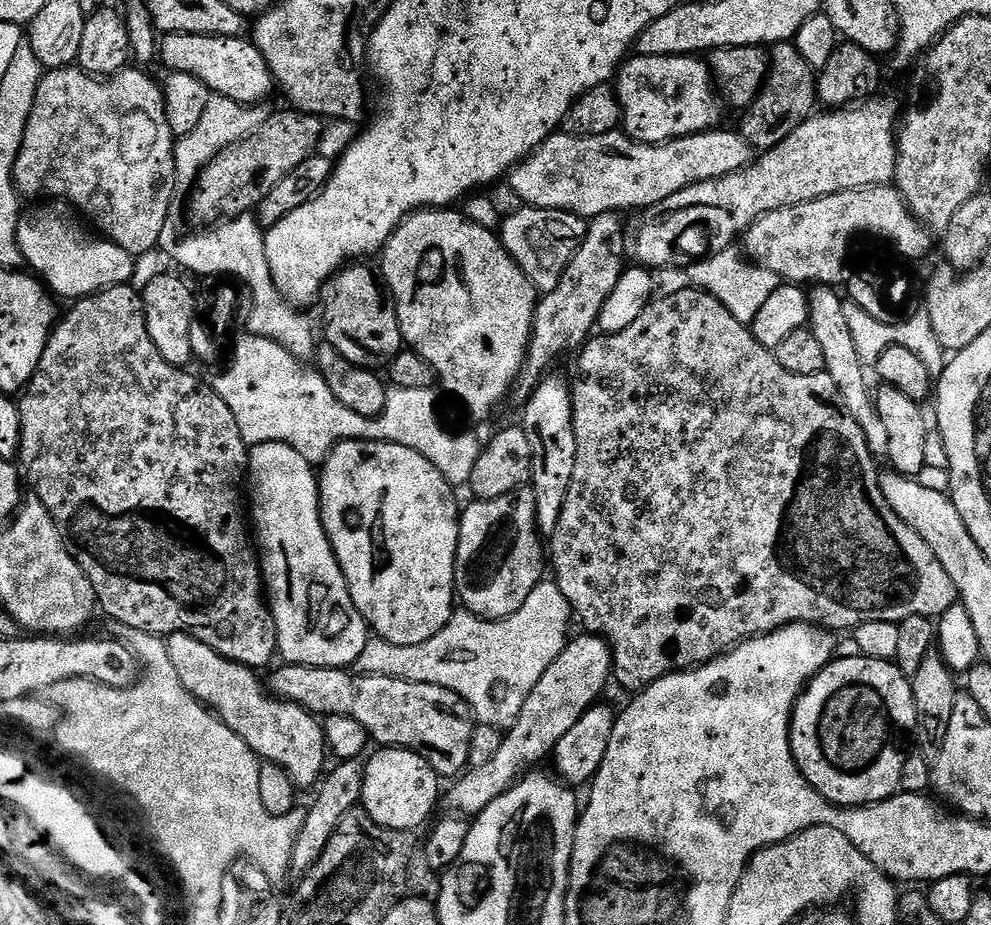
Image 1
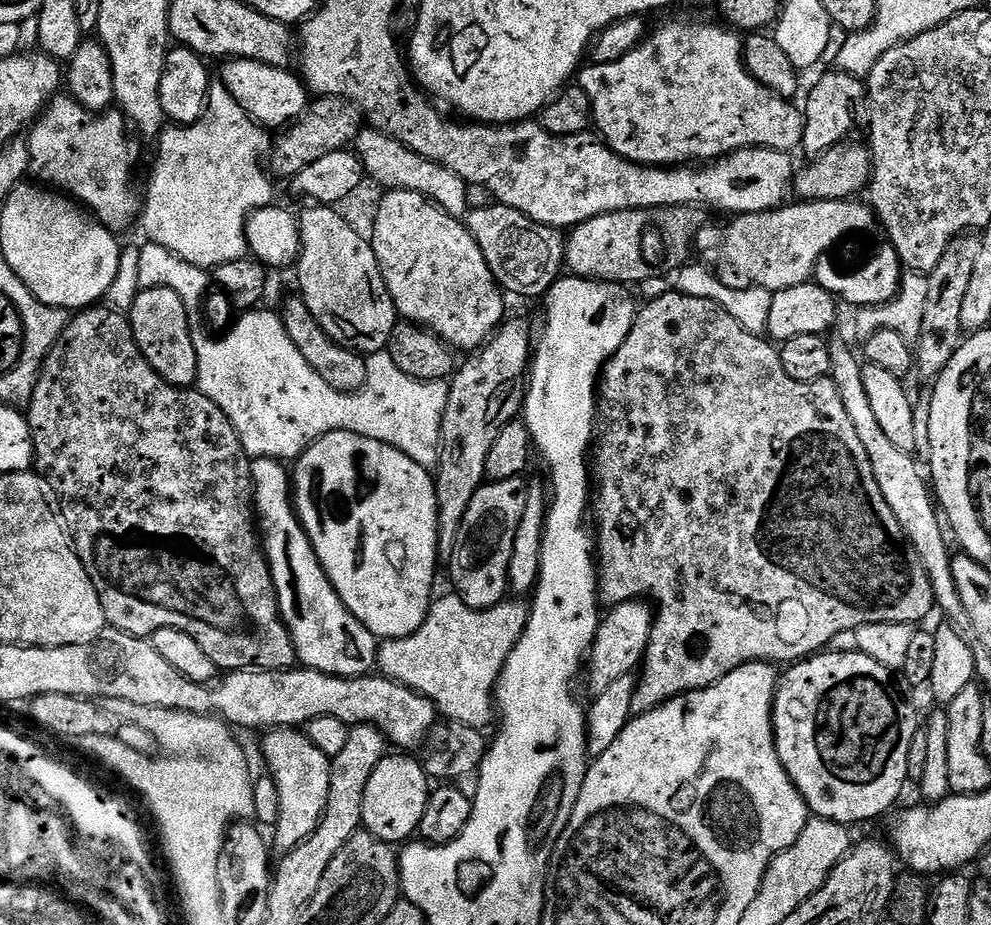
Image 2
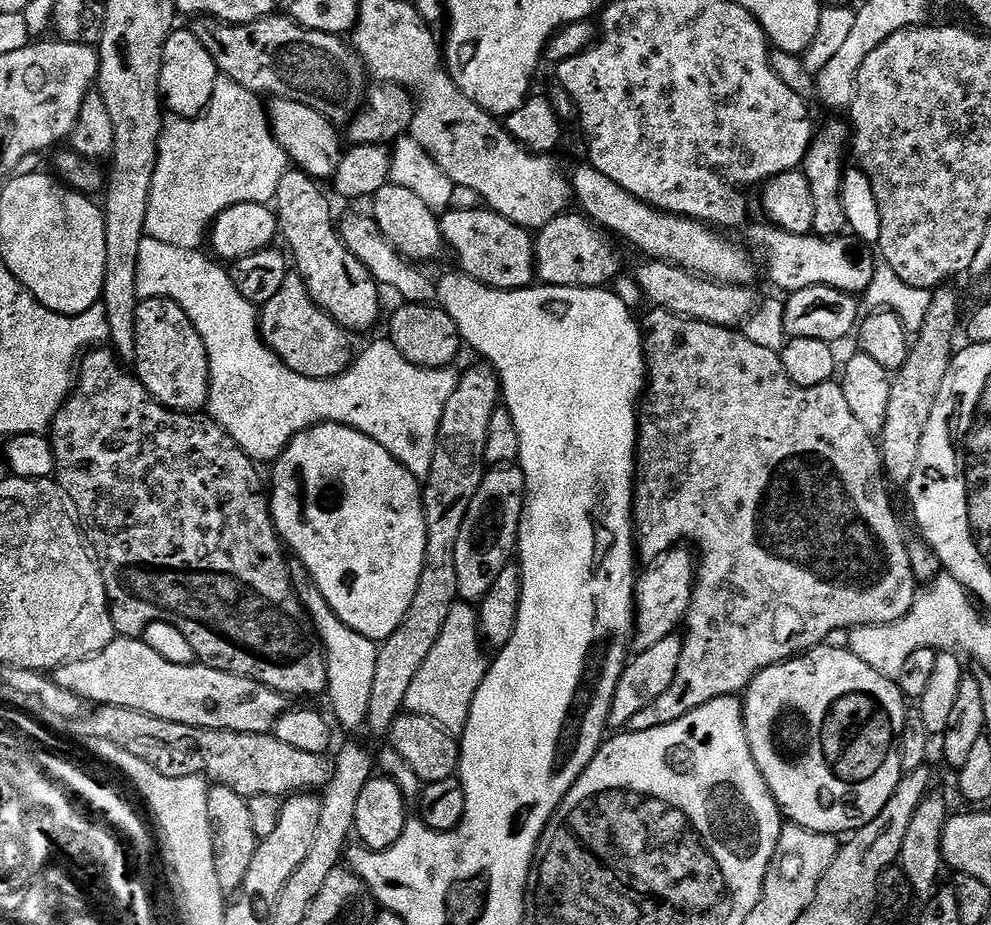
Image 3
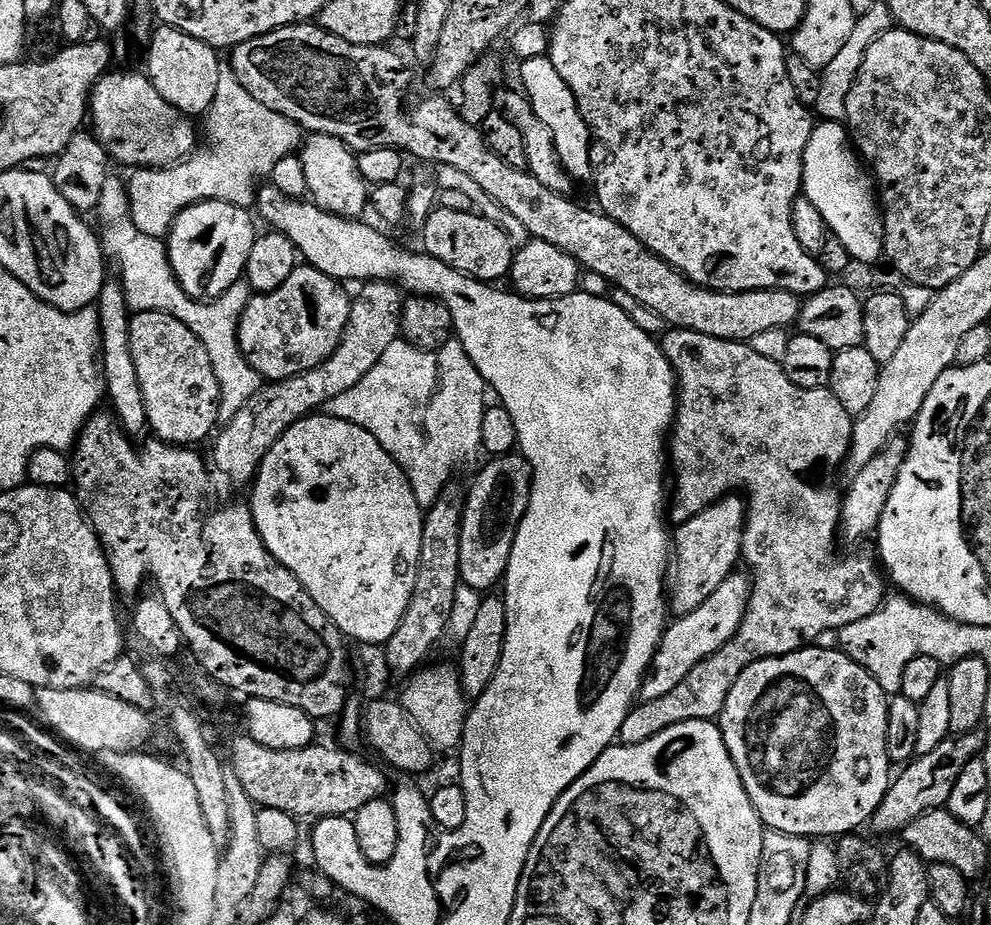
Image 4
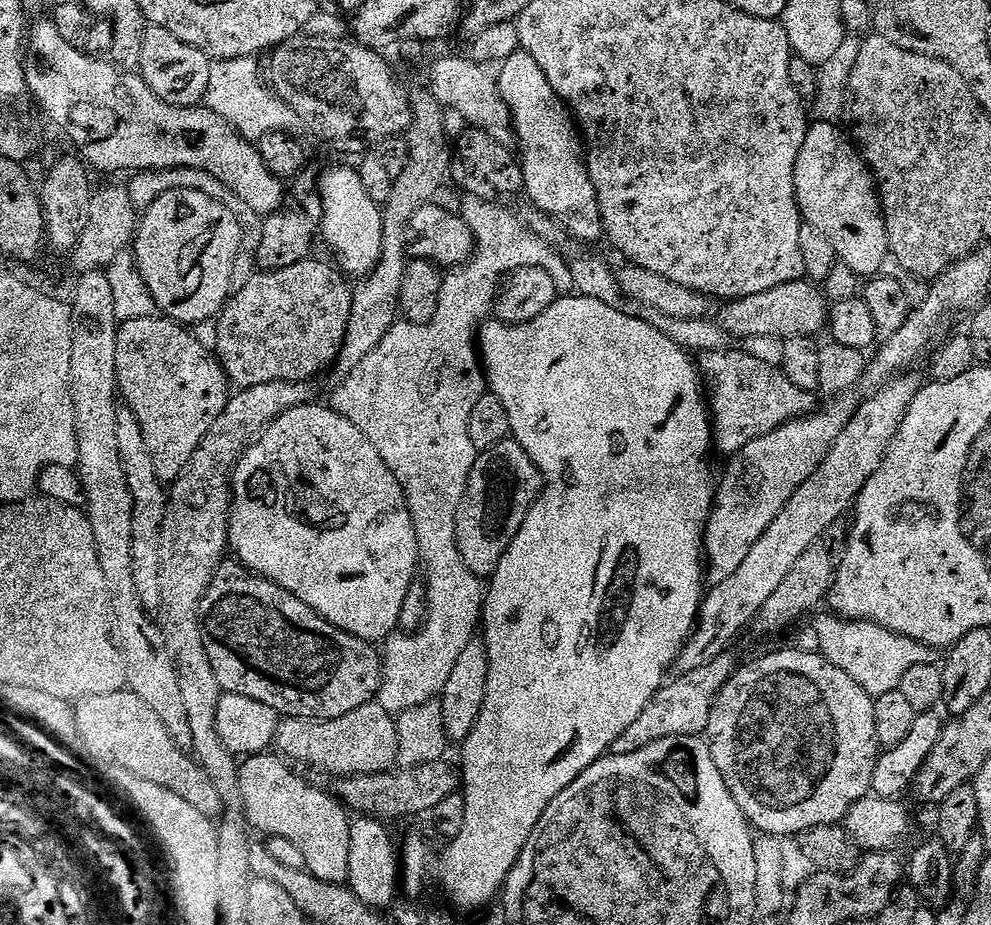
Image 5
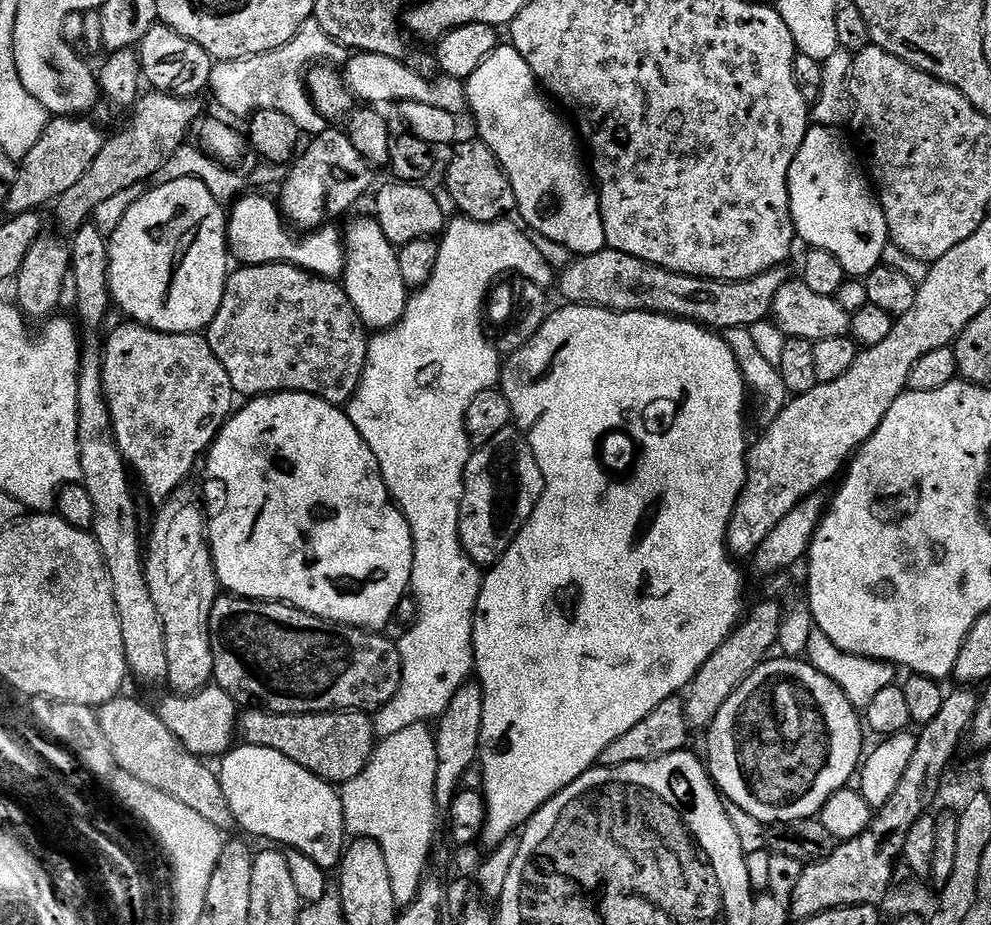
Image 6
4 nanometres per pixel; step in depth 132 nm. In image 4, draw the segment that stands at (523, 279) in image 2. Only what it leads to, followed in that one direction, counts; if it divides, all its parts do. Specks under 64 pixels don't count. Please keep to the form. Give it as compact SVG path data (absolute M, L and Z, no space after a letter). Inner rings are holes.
M437 207L422 225L423 251L446 262L454 270L473 276L475 280L500 282L512 268L517 249L512 239L496 225L495 219L479 216L476 212L459 212L456 208Z

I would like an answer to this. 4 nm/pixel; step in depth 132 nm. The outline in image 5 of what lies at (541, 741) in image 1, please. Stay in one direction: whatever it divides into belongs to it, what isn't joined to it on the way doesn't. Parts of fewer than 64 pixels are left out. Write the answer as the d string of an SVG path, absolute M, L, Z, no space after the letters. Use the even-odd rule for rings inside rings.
M833 399L833 404L826 405L824 412L816 410L807 416L797 416L795 420L778 426L778 430L750 442L739 452L739 459L744 461L734 465L728 477L719 481L712 517L708 519L708 528L704 531L706 580L709 585L726 582L726 578L742 566L754 542L766 534L770 522L778 518L786 502L828 457L854 411L853 405L844 400Z

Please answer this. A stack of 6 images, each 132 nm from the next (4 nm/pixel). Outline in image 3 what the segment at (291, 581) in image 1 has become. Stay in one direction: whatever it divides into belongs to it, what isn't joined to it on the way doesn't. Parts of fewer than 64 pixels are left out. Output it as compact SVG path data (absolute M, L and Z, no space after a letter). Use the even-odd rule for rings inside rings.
M299 562L289 563L288 574L292 578L292 585L296 588L296 597L304 605L308 619L316 628L316 634L324 646L328 662L328 690L327 697L332 698L331 715L336 715L335 723L352 732L355 728L363 729L370 710L370 689L374 686L374 662L376 661L377 645L367 640L362 634L350 630L330 610L326 598L317 590L304 565Z

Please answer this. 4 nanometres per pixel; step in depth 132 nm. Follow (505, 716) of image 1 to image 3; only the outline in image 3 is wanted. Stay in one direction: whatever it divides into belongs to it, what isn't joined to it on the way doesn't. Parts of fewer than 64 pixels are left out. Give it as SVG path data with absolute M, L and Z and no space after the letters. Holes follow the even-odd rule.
M457 602L450 610L446 626L442 626L438 642L434 642L434 650L426 654L426 662L422 662L422 670L414 674L414 682L410 682L410 690L404 699L404 707L411 715L430 718L453 734L463 733L474 694L484 681L490 663L489 657L484 657L476 614L477 609L468 602Z

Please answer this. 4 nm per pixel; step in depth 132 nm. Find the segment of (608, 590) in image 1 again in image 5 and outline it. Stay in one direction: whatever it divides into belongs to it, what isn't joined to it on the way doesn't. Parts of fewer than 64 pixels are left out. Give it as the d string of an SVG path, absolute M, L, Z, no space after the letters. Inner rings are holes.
M743 350L708 352L698 364L710 381L712 435L719 451L721 448L724 452L739 454L750 442L778 430L778 426L797 416L809 415L817 407L813 393L794 386L780 368L758 362L758 358ZM731 651L723 652L714 662L702 666L699 670L680 672L677 680L669 679L664 687L657 692L656 697L642 710L642 714L612 743L610 752L613 756L634 754L650 746L650 742L658 742L671 736L700 736L707 733L710 714L716 705L716 699L721 690L730 682L736 673L738 661L732 657Z

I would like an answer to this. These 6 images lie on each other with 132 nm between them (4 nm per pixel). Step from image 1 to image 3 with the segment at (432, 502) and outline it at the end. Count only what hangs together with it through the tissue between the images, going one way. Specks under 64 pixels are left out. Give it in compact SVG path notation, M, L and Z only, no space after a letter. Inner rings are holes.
M313 424L305 432L299 432L292 440L289 440L287 447L280 456L271 465L272 468L272 484L270 480L270 511L272 513L272 522L276 525L276 535L290 549L297 561L304 565L304 569L312 578L317 590L322 594L322 598L326 598L326 602L330 606L330 610L334 610L334 614L346 626L350 626L350 630L354 630L358 634L362 634L367 640L373 642L382 642L386 638L390 638L390 634L394 634L394 630L398 630L398 626L402 622L402 618L406 618L406 610L410 610L410 602L414 602L414 590L418 590L418 578L422 578L422 570L424 569L424 555L426 554L426 522L424 521L424 502L422 499L422 484L416 479L414 474L410 474L410 470L406 470L403 466L390 455L382 446L378 446L378 442L371 440L366 434L362 434L357 428L348 428L344 424Z

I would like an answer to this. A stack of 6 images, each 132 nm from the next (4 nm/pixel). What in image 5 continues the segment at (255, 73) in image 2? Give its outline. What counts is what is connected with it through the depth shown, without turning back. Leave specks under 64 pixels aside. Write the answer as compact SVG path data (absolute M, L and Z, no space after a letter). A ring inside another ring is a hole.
M355 167L330 169L324 177L322 175L319 177L318 191L320 200L324 203L322 236L323 239L324 236L328 239L328 244L334 251L340 252L341 265L339 264L339 267L345 273L364 272L362 274L370 274L380 265L380 259L382 258L382 222L384 221L384 213L381 205L376 204L374 198L370 198L366 186L362 186L362 178Z

